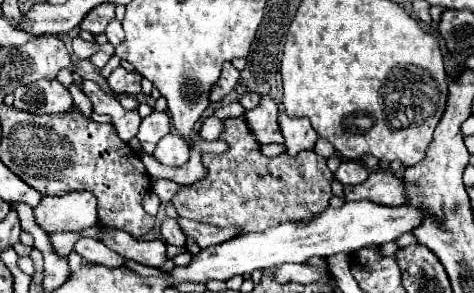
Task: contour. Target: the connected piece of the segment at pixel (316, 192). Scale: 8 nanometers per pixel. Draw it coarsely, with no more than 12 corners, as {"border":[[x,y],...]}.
{"border":[[244,116],[180,186],[180,216],[260,232],[328,208],[314,150],[268,158]]}

